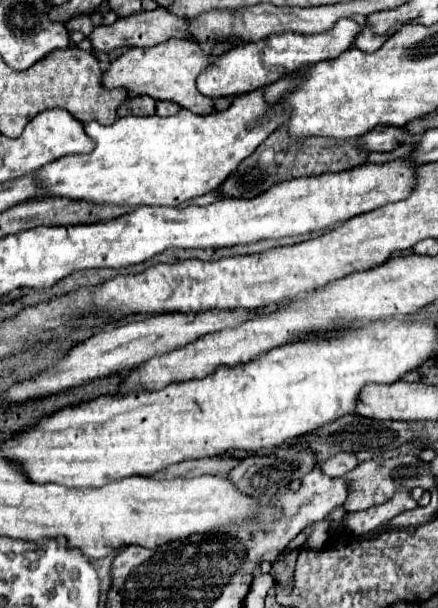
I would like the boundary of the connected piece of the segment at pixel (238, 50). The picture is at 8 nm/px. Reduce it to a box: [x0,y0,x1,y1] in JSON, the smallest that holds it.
[196,18,362,98]

